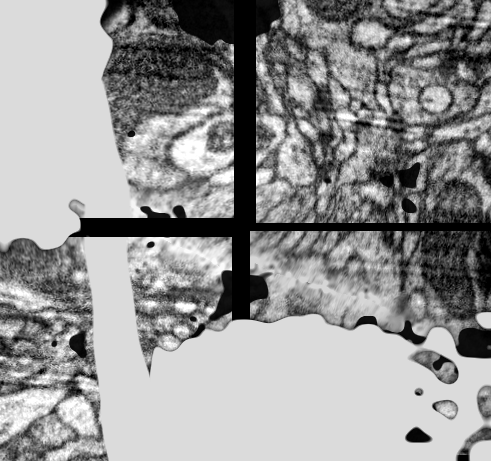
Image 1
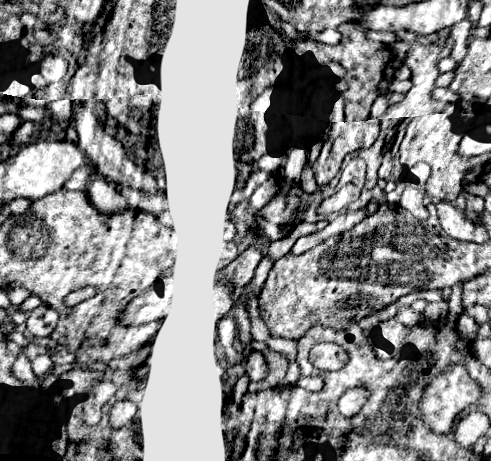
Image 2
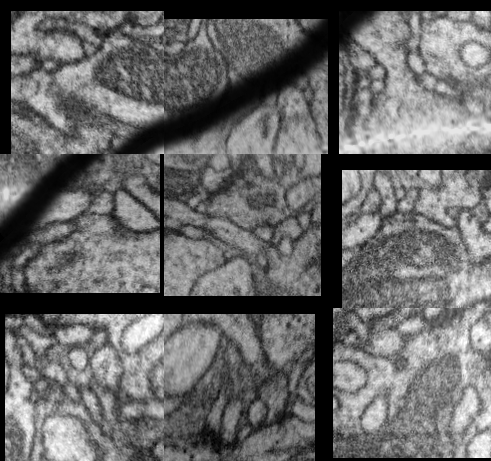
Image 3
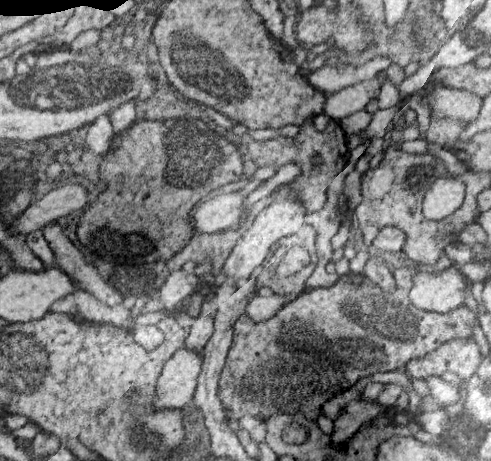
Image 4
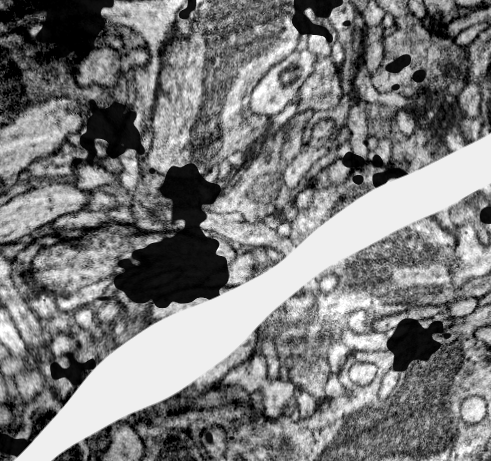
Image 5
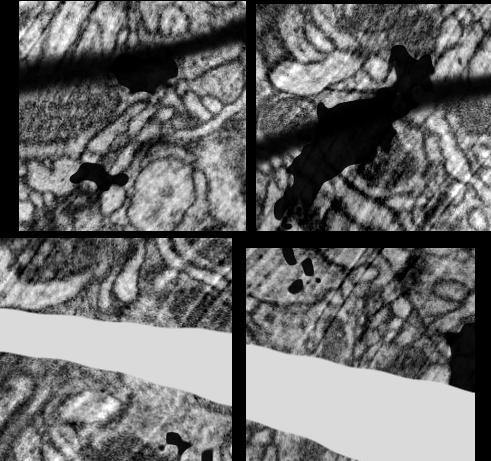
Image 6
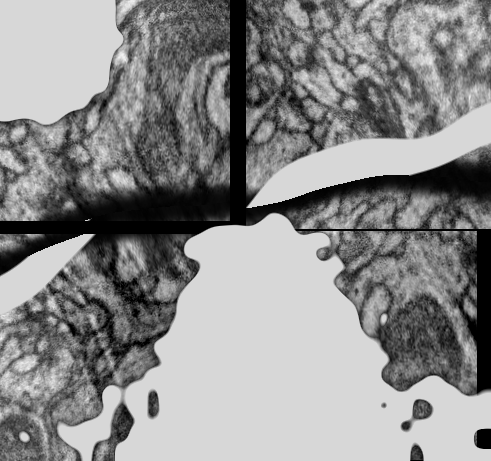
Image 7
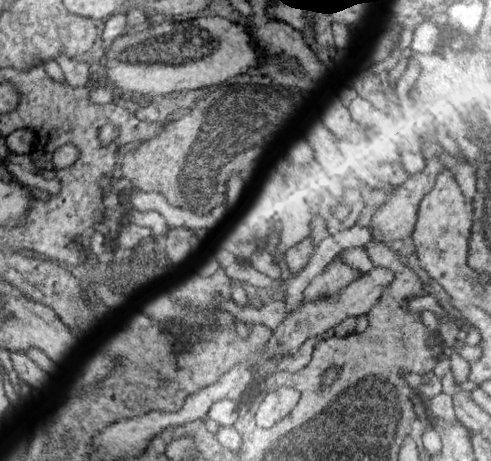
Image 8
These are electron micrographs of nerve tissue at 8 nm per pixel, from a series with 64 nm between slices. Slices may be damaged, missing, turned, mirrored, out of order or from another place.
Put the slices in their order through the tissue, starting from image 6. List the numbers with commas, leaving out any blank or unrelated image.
6, 4, 2, 3, 5, 1, 7, 8

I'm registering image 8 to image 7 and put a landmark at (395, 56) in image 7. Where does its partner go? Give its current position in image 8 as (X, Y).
(396, 102)

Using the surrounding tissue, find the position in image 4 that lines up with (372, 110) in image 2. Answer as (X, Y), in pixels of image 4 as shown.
(358, 171)

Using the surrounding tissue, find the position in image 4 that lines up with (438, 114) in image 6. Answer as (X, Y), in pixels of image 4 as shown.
(205, 390)

